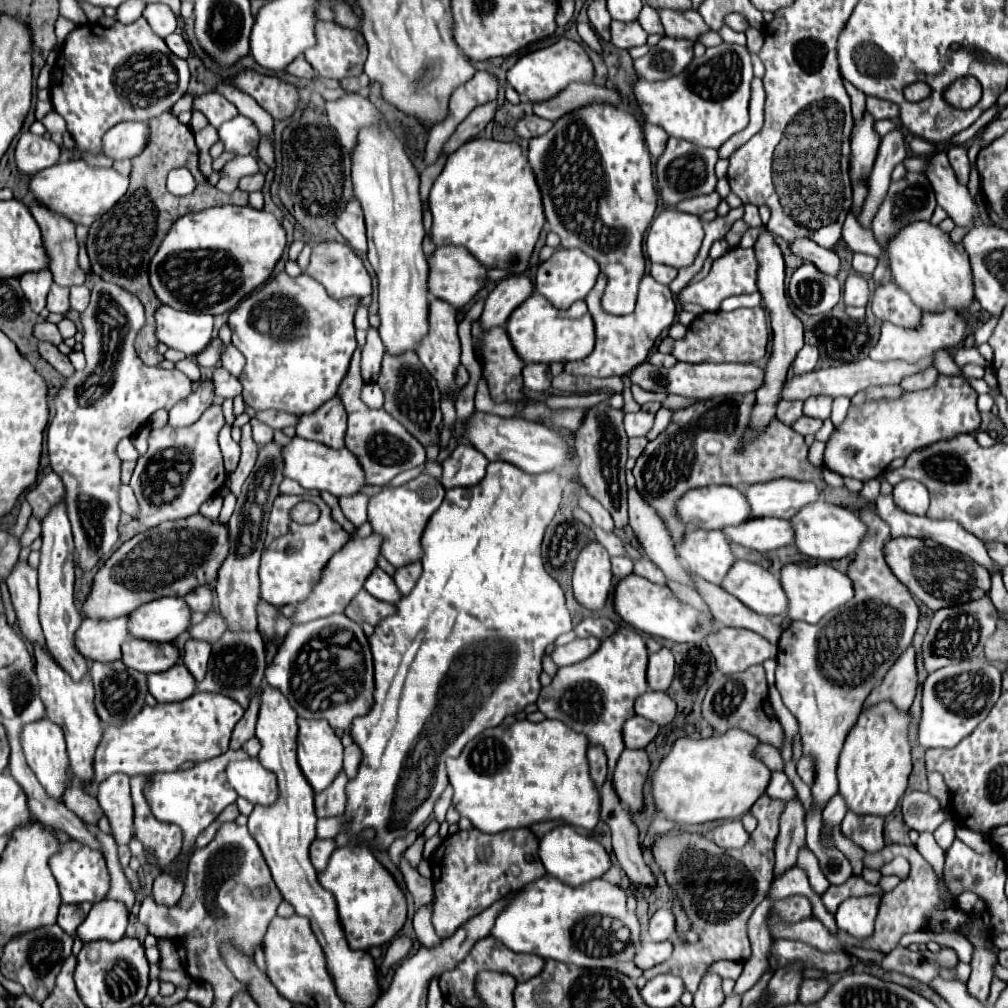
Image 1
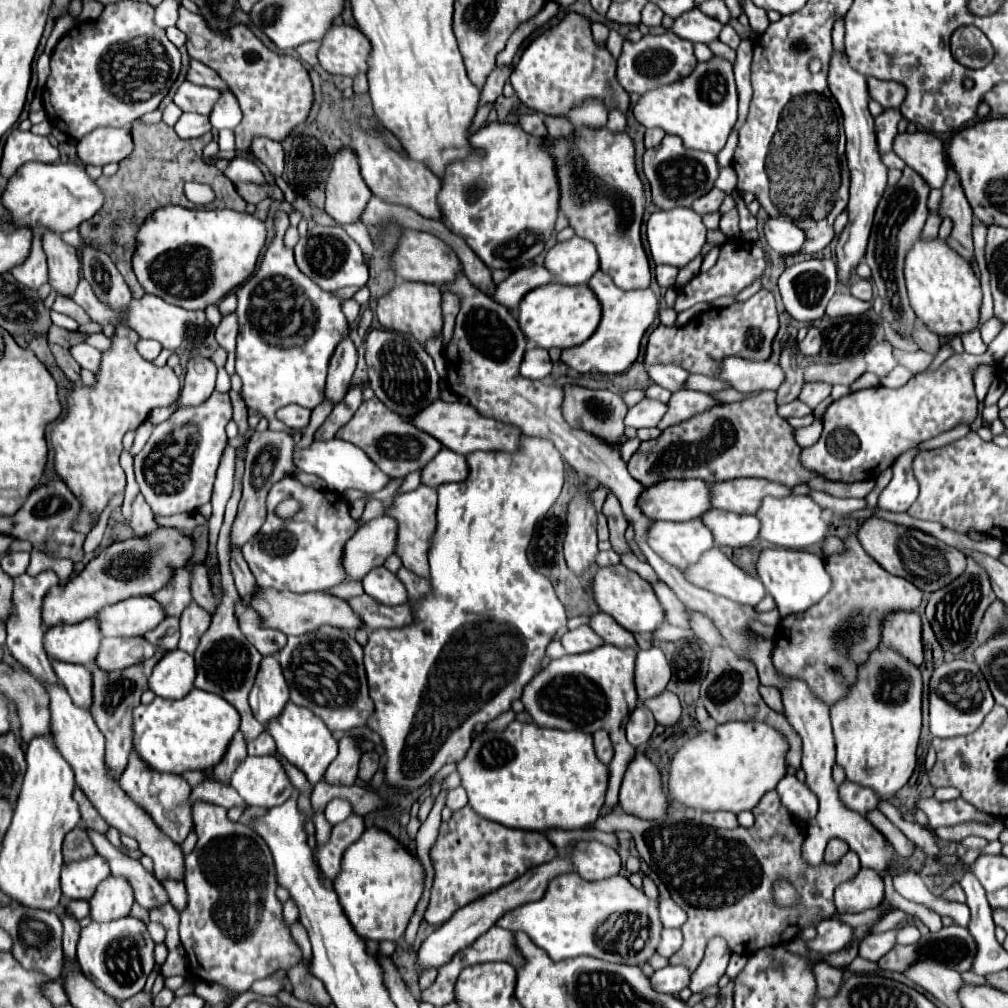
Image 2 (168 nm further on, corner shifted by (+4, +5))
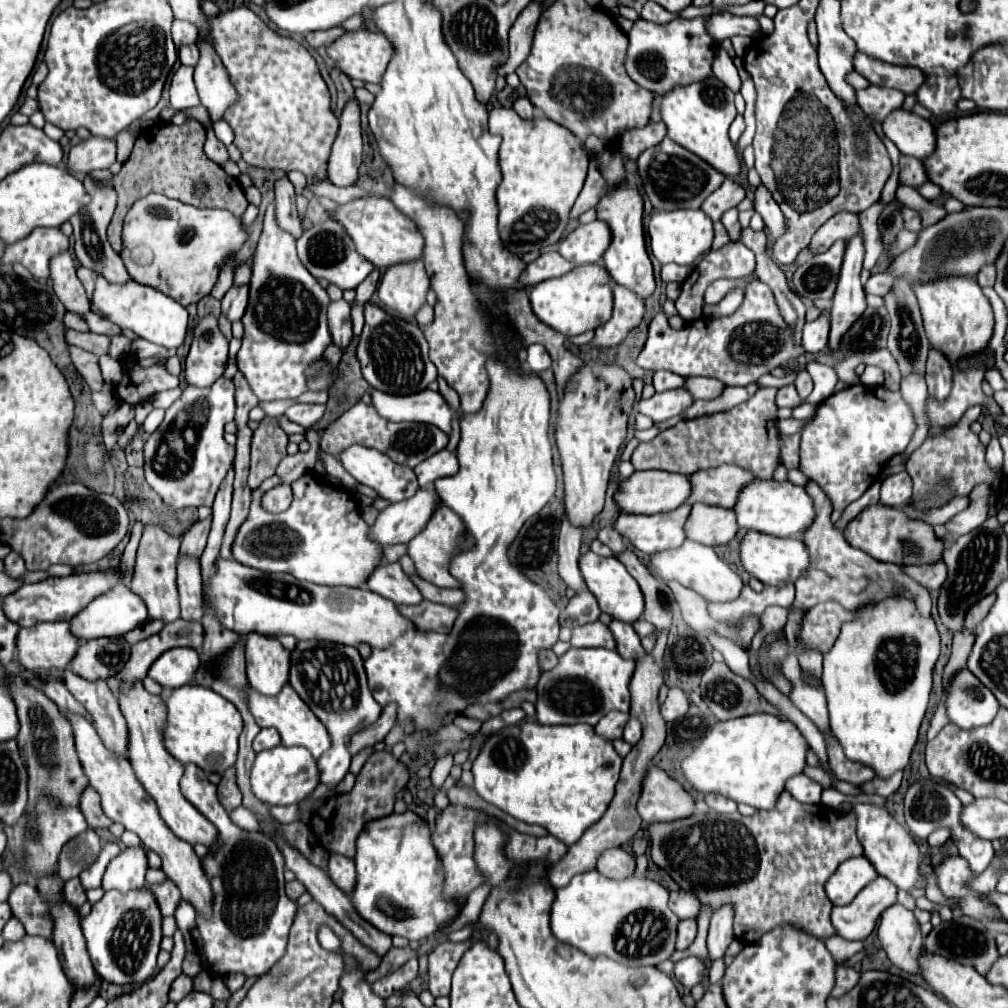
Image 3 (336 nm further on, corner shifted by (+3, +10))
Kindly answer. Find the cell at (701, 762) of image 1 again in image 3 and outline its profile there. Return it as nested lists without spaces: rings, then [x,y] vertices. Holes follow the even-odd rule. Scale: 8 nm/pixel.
[[[756,713],[756,715],[746,715],[730,721],[718,721],[714,727],[710,727],[704,739],[682,761],[682,771],[686,781],[698,793],[704,795],[720,793],[736,803],[748,803],[754,809],[772,809],[774,801],[778,799],[778,793],[784,791],[786,779],[802,773],[806,765],[806,749],[808,743],[804,741],[802,733],[792,721],[782,721],[768,713]]]

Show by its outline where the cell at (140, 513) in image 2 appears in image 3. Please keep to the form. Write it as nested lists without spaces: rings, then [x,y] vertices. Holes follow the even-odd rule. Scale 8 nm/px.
[[[146,525],[140,545],[138,545],[138,555],[136,555],[136,565],[134,565],[134,577],[130,583],[130,589],[138,593],[150,613],[150,619],[160,619],[164,623],[172,623],[180,617],[180,607],[178,607],[178,589],[176,589],[176,565],[178,565],[178,549],[180,549],[180,539],[168,535],[162,527],[158,525]]]

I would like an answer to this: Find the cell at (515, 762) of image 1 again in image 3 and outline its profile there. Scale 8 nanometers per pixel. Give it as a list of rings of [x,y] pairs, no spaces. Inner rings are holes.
[[[522,721],[518,725],[504,727],[486,739],[480,755],[472,765],[472,775],[474,791],[482,799],[518,821],[542,825],[550,831],[550,835],[558,837],[566,845],[572,845],[590,825],[594,825],[604,815],[608,803],[614,797],[614,785],[618,781],[620,767],[622,759],[614,751],[612,743],[602,741],[602,737],[598,737],[590,725],[540,725],[536,721]]]

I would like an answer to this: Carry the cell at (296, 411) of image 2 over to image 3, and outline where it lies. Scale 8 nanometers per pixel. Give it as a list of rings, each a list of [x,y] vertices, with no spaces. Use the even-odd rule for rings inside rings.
[[[294,403],[286,409],[286,417],[302,427],[312,427],[318,423],[318,419],[324,415],[324,405],[308,405],[308,403]]]

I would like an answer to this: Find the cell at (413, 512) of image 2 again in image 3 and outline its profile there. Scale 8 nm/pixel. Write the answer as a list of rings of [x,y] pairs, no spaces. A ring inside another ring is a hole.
[[[438,501],[426,527],[408,543],[408,555],[412,557],[416,573],[422,579],[426,579],[438,587],[458,587],[458,581],[448,573],[448,563],[450,563],[450,553],[454,553],[454,539],[462,537],[460,529],[462,529],[462,521],[454,515],[454,511],[450,507],[446,507],[442,501]]]

